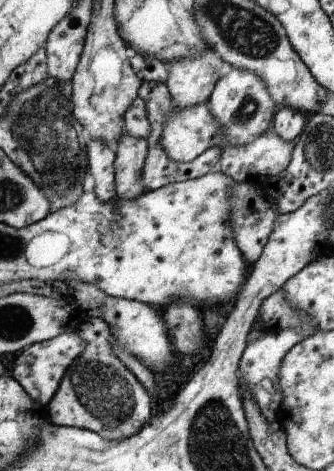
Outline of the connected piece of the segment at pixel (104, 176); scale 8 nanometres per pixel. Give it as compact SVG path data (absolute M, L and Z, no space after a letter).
M98 138L88 142L89 173L94 176L94 193L107 202L117 197L115 187L116 151L105 141Z

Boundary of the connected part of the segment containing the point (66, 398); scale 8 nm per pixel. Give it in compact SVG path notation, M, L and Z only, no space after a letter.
M88 315L78 328L77 334L86 342L86 348L84 348L82 355L68 366L54 398L43 409L48 416L48 422L56 426L87 429L109 440L120 440L120 438L129 438L138 434L144 428L144 424L152 418L150 416L152 414L152 406L150 406L152 400L133 371L129 370L125 363L114 354L109 326L102 318Z

